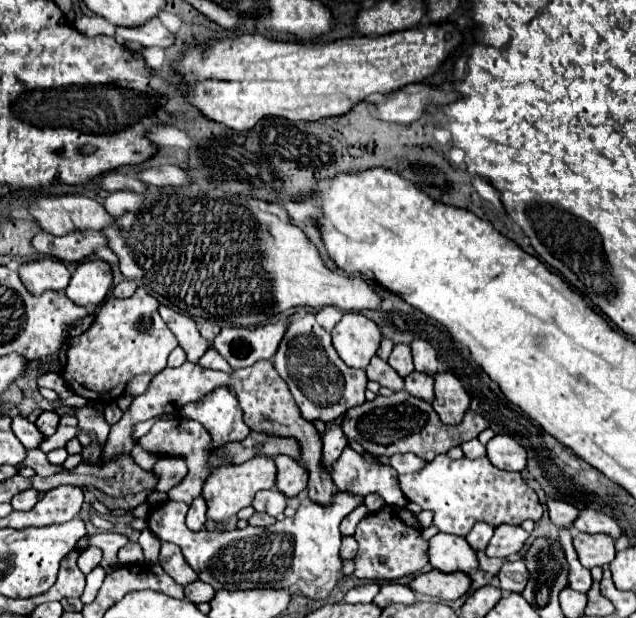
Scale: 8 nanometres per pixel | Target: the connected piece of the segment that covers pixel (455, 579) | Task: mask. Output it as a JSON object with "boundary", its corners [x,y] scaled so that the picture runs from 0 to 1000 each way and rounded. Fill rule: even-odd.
{"boundary":[[[678,922],[671,929],[659,929],[656,935],[649,935],[643,948],[656,961],[671,961],[671,964],[706,974],[734,961],[741,948],[741,932],[731,926],[697,929],[690,922]]]}

